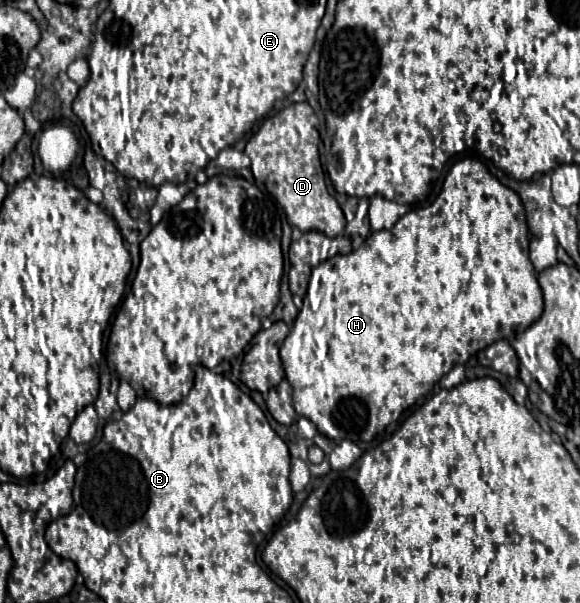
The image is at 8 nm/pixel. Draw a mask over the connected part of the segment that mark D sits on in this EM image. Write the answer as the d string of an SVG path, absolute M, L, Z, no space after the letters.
M307 102L291 104L261 124L259 132L247 142L244 152L251 160L250 168L255 182L263 184L277 198L291 226L299 228L301 232L321 230L333 238L343 232L345 216L335 198L331 198L327 192L319 158L320 136L315 130L317 124L318 117Z

